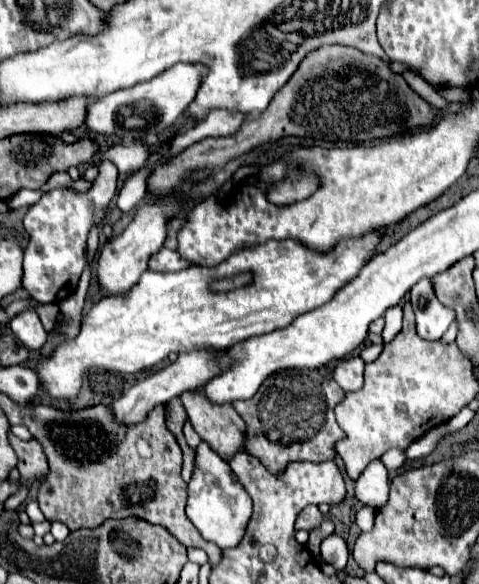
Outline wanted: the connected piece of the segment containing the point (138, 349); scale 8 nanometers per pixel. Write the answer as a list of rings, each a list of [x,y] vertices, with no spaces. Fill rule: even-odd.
[[[367,233],[355,239],[341,239],[333,251],[329,253],[315,253],[315,249],[305,247],[299,241],[265,241],[253,247],[237,249],[231,257],[227,257],[221,265],[207,269],[207,267],[191,267],[179,273],[143,273],[141,281],[129,291],[119,297],[105,297],[93,305],[89,313],[83,315],[81,333],[73,341],[63,341],[49,357],[43,357],[37,363],[37,373],[41,377],[41,385],[49,391],[49,395],[59,399],[71,399],[79,393],[81,379],[87,371],[117,371],[117,373],[137,373],[149,369],[163,359],[171,351],[191,351],[201,347],[215,347],[225,349],[241,343],[249,337],[265,335],[275,329],[283,329],[301,313],[317,309],[333,299],[333,295],[343,289],[349,281],[353,281],[361,267],[375,255],[377,245],[381,243],[381,235]],[[253,271],[255,279],[251,285],[243,289],[235,289],[231,293],[211,293],[207,285],[211,285],[211,277],[233,277],[235,273]]]

